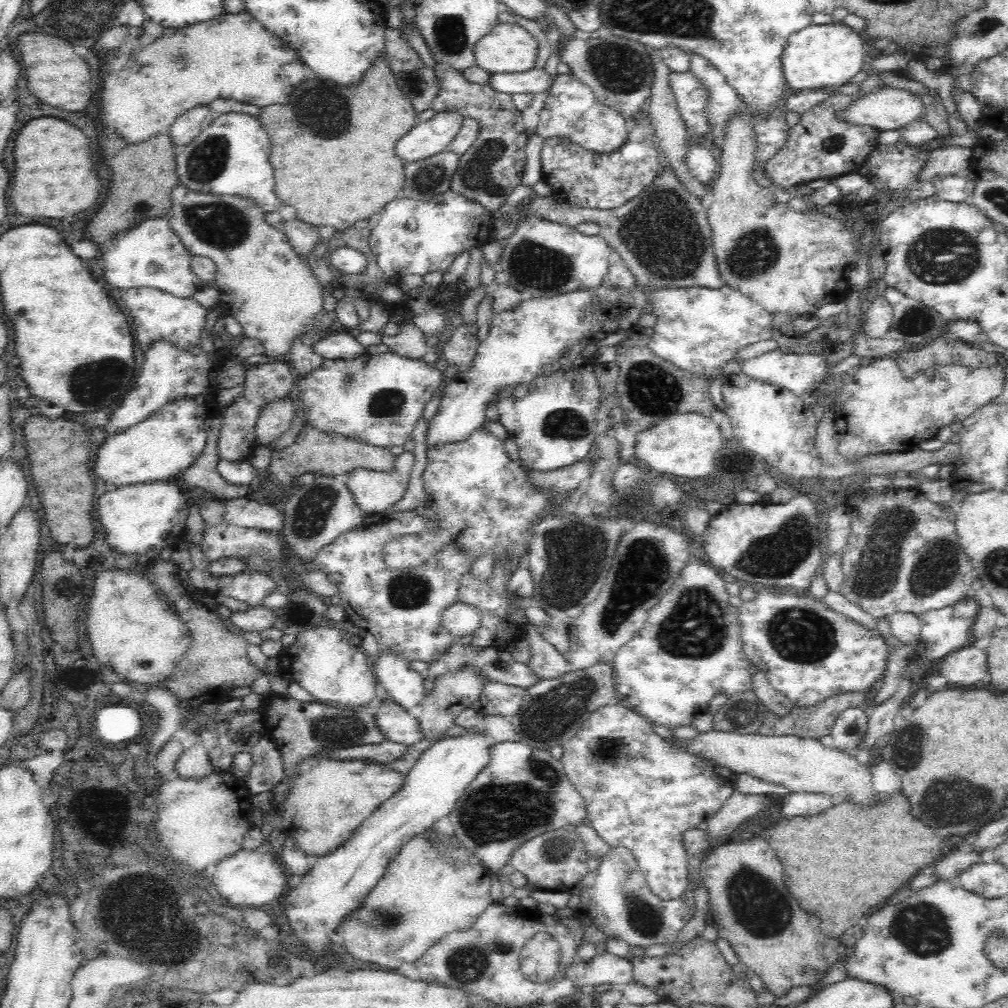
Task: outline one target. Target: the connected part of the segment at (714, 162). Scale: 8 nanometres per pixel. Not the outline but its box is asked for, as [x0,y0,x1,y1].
[686,144,718,184]

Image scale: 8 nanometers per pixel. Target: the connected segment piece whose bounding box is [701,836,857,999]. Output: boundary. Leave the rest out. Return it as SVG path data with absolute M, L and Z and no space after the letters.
M766 836L752 837L745 842L723 842L714 847L701 862L701 878L708 888L708 921L716 928L716 939L728 941L738 961L759 976L764 990L773 993L776 999L798 986L814 987L827 975L834 962L840 960L838 954L845 954L842 948L854 948L857 943L853 934L844 934L838 940L830 940L820 934L818 916L800 910L798 902L788 892L782 876L782 864Z

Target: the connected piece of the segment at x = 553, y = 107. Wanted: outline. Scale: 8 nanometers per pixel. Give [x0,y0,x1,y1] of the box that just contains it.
[535,75,629,154]

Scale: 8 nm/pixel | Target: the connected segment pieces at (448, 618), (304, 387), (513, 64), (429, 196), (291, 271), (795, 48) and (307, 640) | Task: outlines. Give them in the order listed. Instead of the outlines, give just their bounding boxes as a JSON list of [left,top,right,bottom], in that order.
[[440,602,480,642],[296,352,442,448],[476,24,538,74],[397,150,458,202],[166,184,333,356],[781,22,867,93],[279,626,375,707]]

